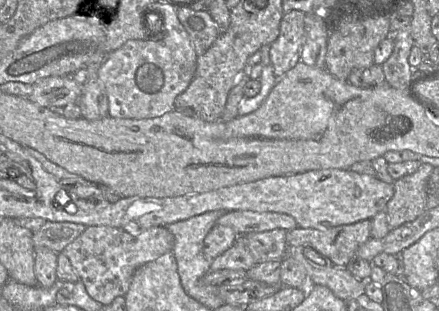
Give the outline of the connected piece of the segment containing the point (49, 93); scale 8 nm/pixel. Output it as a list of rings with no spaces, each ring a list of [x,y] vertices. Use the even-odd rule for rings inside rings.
[[[47,77],[32,85],[28,99],[41,107],[65,107],[78,104],[81,94],[82,86],[73,77]]]

